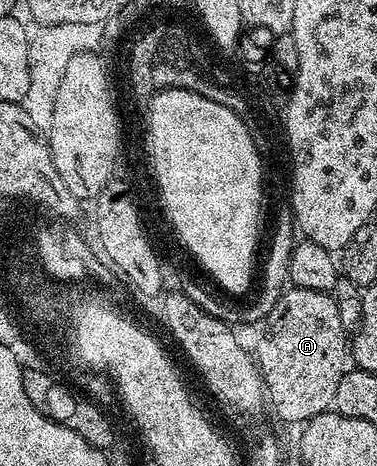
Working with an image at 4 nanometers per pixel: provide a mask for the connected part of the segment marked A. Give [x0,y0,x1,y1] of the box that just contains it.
[256,285,348,424]

